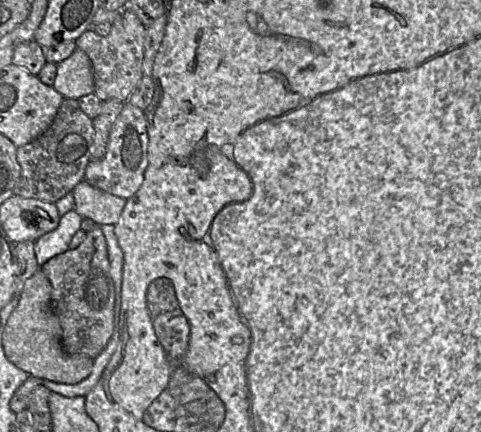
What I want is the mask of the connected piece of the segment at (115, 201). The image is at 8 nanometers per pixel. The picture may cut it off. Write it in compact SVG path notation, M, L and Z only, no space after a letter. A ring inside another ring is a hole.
M80 181L72 190L74 211L82 218L90 218L96 225L116 225L126 200Z

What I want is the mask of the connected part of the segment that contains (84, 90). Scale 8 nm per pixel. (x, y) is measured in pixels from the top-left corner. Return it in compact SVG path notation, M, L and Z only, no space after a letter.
M76 48L72 55L58 63L52 86L64 98L77 100L94 93L93 67L87 54Z

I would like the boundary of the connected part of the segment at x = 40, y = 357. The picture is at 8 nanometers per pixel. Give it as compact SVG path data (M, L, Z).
M39 268L24 284L19 303L10 315L2 337L6 358L30 376L61 384L77 384L92 372L94 359L69 355L61 345L61 326L51 304L50 281Z

